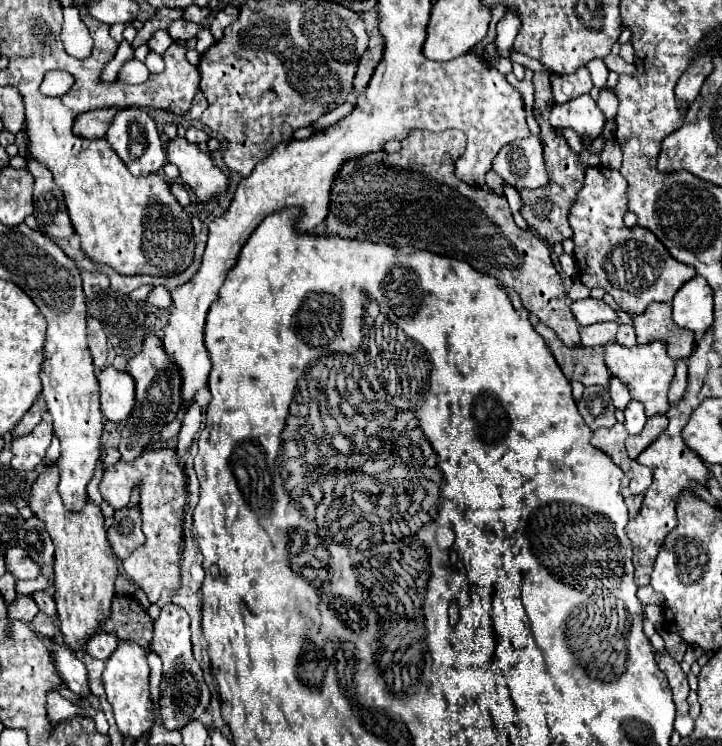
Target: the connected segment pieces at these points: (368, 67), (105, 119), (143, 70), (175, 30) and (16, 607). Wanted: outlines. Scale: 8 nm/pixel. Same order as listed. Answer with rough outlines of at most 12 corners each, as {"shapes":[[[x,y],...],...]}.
{"shapes":[[[371,44],[361,56],[355,92],[365,90],[383,58],[383,44]],[[115,108],[89,110],[75,118],[73,132],[103,138],[115,118]],[[135,58],[119,70],[117,80],[137,84],[149,76],[147,66]],[[183,18],[167,28],[175,42],[191,40],[201,30],[199,24]],[[29,594],[17,596],[7,608],[9,626],[31,622],[39,612]]]}

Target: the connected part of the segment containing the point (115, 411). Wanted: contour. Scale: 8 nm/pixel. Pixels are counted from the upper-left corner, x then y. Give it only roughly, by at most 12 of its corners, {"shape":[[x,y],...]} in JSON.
{"shape":[[113,366],[99,372],[101,412],[111,422],[127,420],[135,382]]}

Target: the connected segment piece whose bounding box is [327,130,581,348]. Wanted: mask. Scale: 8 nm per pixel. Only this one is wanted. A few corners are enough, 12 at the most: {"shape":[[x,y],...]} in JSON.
{"shape":[[459,130],[347,162],[327,234],[463,260],[579,348],[547,244]]}

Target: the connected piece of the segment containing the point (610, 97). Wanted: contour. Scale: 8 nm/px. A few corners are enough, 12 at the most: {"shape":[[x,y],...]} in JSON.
{"shape":[[601,90],[597,104],[605,120],[615,118],[617,98],[611,90]]}

